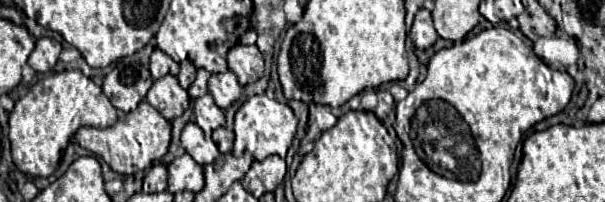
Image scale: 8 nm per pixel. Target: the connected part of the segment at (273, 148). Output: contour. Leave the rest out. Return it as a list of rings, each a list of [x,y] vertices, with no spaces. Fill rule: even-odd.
[[[266,94],[250,96],[240,106],[240,110],[236,112],[236,118],[234,118],[234,134],[236,134],[236,140],[234,140],[232,154],[234,156],[242,156],[244,152],[250,152],[254,156],[254,160],[264,160],[264,158],[268,158],[272,154],[284,158],[288,146],[294,140],[296,124],[298,124],[298,118],[294,116],[292,108],[288,104],[282,104],[278,100],[272,100]]]

